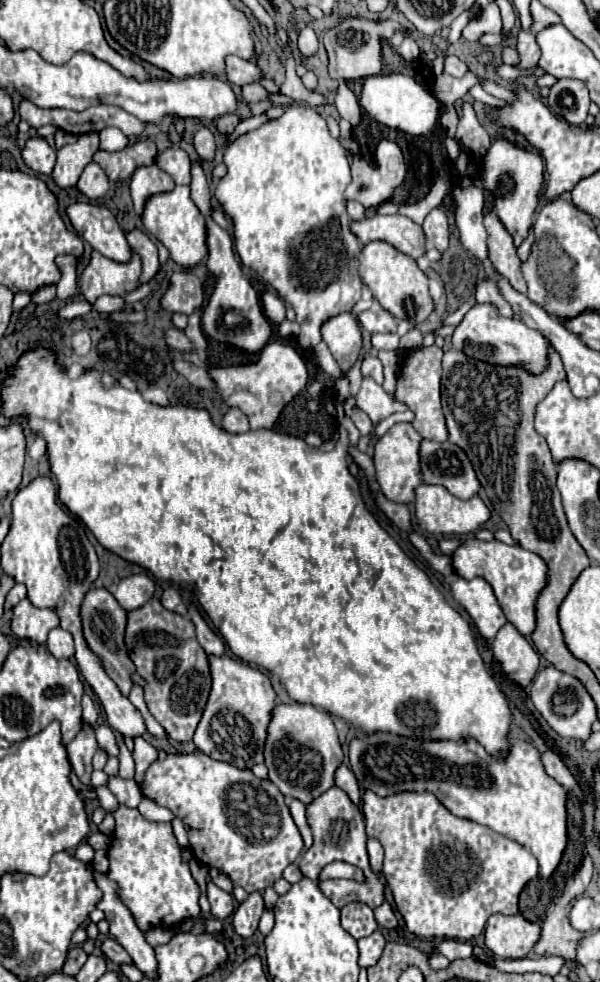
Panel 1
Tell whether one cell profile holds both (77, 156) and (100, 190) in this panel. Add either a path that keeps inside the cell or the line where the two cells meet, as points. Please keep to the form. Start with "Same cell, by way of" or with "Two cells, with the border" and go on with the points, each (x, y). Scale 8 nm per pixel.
Two cells, with the border (75, 189), (77, 187), (78, 180), (80, 179), (81, 173), (84, 171), (84, 168), (90, 162), (93, 161)

